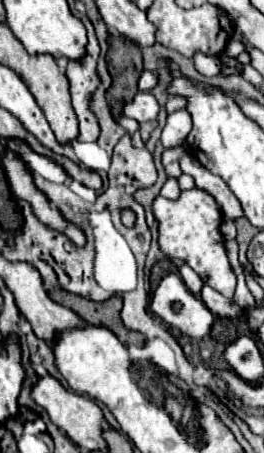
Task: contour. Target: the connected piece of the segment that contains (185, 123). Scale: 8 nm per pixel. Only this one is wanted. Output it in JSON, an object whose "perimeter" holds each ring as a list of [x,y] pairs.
{"perimeter":[[[179,109],[167,117],[167,123],[165,123],[163,135],[161,135],[161,143],[167,149],[183,145],[189,131],[191,131],[191,115],[185,109]]]}

